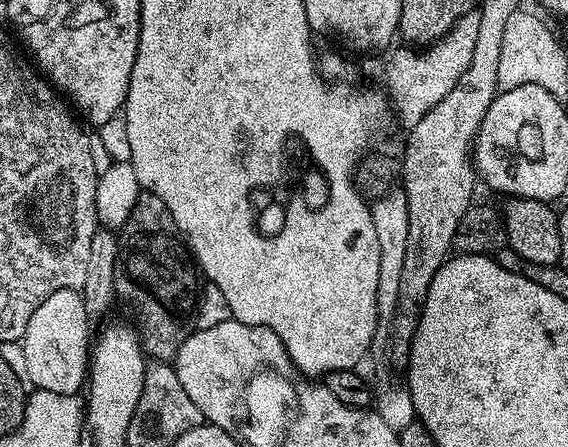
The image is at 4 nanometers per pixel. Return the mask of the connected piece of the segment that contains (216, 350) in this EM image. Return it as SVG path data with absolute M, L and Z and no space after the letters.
M231 320L218 323L218 327L193 331L176 352L174 368L178 383L182 383L186 395L190 395L194 407L198 407L201 418L207 424L227 430L236 400L239 402L245 396L246 379L265 364L263 361L283 362L285 357L282 339L278 339L273 329Z

